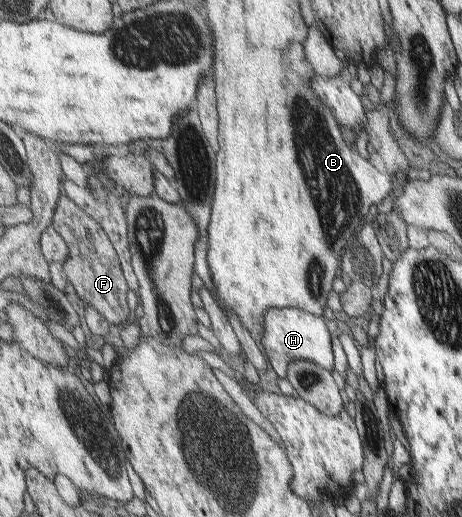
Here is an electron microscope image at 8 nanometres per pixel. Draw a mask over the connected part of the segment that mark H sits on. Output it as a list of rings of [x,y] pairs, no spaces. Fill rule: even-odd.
[[[298,307],[278,308],[267,314],[264,329],[261,344],[278,377],[287,378],[289,367],[296,361],[316,363],[327,371],[335,372],[333,336],[322,316]]]

